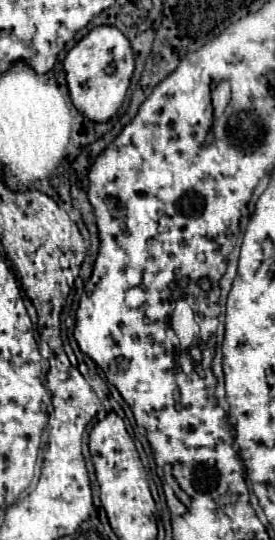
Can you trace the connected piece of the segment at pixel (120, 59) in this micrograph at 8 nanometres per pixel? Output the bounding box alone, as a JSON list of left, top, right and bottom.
[63,25,135,121]

